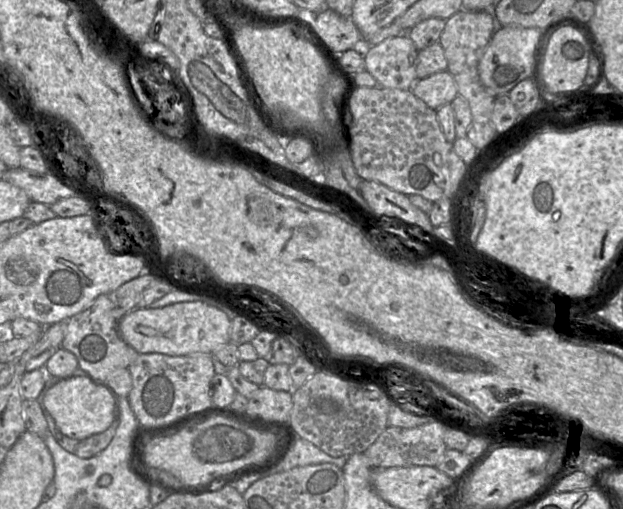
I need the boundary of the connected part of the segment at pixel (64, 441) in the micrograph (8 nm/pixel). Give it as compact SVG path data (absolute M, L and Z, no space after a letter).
M43 408L43 415L47 421L49 432L54 436L58 444L66 451L84 459L97 455L109 445L119 425L119 414L119 410L115 409L115 419L105 431L84 439L72 439L60 431L53 417Z

